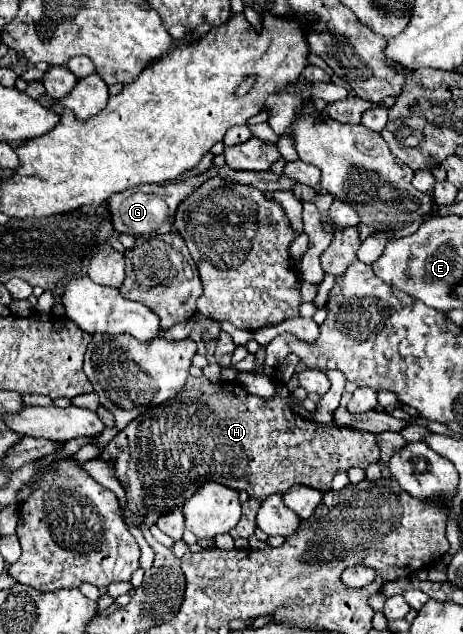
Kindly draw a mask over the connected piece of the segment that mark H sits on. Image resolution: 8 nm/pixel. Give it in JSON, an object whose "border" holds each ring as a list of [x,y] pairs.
{"border":[[[190,377],[180,395],[136,417],[132,423],[128,423],[128,427],[118,431],[102,451],[102,459],[112,459],[116,463],[116,475],[126,489],[128,509],[122,511],[122,517],[138,527],[138,513],[142,513],[146,525],[150,527],[164,511],[182,505],[192,493],[198,491],[200,483],[206,481],[216,481],[230,489],[246,491],[250,497],[258,499],[266,499],[272,493],[286,493],[296,483],[314,487],[318,491],[328,491],[338,471],[348,471],[352,467],[368,469],[368,465],[380,461],[380,449],[374,433],[346,427],[340,429],[334,423],[318,425],[310,419],[294,417],[288,405],[289,396],[287,387],[276,385],[276,393],[268,401],[250,395],[244,387],[236,387],[236,383],[230,381],[212,383],[206,377]]]}

